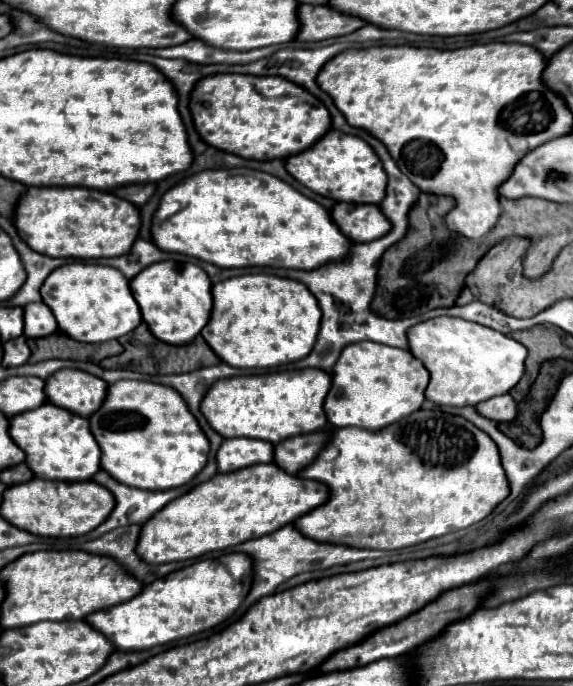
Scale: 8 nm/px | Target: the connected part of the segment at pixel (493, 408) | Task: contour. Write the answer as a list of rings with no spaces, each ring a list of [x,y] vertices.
[[[499,395],[499,397],[487,399],[487,401],[479,403],[479,405],[475,405],[475,409],[483,417],[487,417],[491,421],[497,421],[497,423],[513,421],[515,415],[517,415],[517,405],[511,399],[511,395]]]

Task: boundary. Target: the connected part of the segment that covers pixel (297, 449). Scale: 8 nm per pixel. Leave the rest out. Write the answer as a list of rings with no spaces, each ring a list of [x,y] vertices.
[[[307,433],[307,435],[299,435],[299,437],[289,437],[289,439],[281,441],[279,445],[275,445],[273,461],[285,473],[295,475],[317,457],[317,453],[323,449],[327,437],[329,437],[327,433]]]

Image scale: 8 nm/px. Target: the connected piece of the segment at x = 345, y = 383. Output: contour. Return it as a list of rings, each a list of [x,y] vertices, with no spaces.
[[[373,341],[351,343],[341,351],[331,371],[331,389],[325,399],[325,413],[329,423],[335,427],[353,425],[373,431],[383,429],[421,407],[427,383],[427,369],[409,351]]]

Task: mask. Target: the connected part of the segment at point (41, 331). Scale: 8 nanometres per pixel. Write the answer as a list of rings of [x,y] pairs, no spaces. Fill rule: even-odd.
[[[29,303],[25,309],[25,337],[37,339],[57,331],[57,321],[45,303]]]

